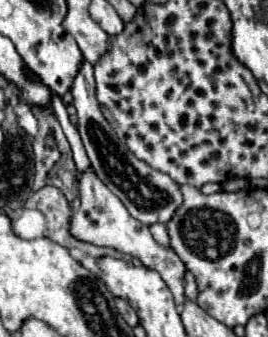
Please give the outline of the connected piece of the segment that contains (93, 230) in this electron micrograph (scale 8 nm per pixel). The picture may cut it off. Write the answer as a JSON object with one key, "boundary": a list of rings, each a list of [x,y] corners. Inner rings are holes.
{"boundary":[[[87,170],[81,174],[79,198],[81,198],[81,206],[77,212],[73,212],[71,222],[69,222],[71,236],[75,236],[77,240],[83,240],[83,242],[91,242],[95,246],[115,248],[115,250],[139,260],[143,266],[155,270],[163,278],[163,282],[169,286],[173,298],[175,298],[175,304],[177,306],[183,304],[185,302],[185,272],[187,272],[187,268],[183,266],[181,258],[171,248],[157,244],[149,232],[149,226],[131,218],[127,208],[123,206],[123,202],[107,190],[107,186],[97,178],[97,174],[93,170]]]}

